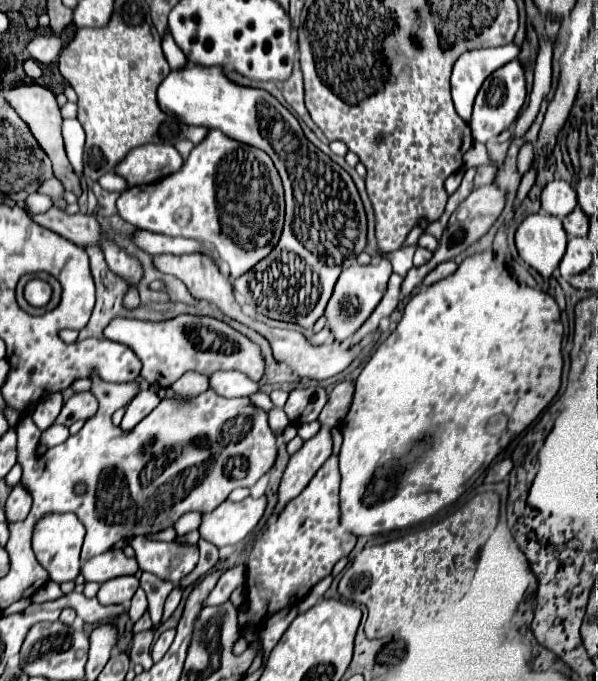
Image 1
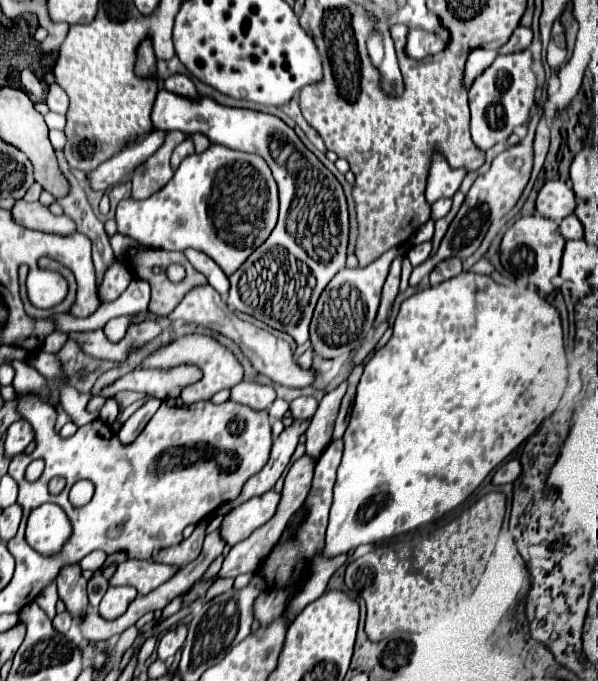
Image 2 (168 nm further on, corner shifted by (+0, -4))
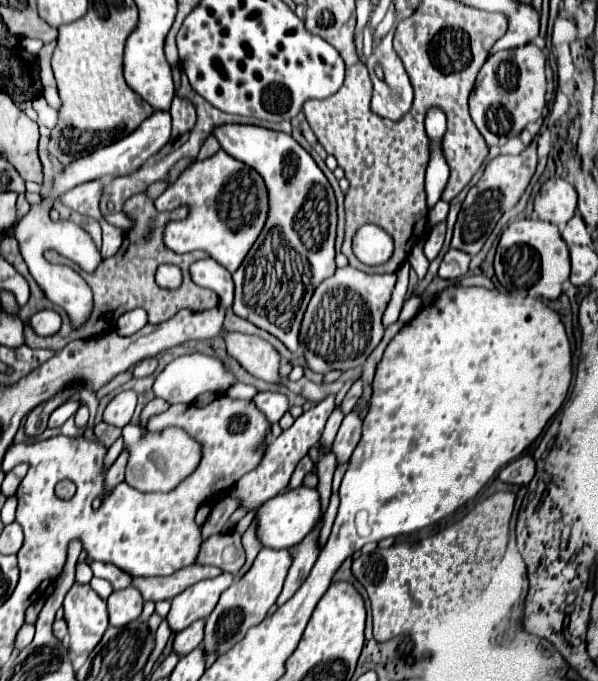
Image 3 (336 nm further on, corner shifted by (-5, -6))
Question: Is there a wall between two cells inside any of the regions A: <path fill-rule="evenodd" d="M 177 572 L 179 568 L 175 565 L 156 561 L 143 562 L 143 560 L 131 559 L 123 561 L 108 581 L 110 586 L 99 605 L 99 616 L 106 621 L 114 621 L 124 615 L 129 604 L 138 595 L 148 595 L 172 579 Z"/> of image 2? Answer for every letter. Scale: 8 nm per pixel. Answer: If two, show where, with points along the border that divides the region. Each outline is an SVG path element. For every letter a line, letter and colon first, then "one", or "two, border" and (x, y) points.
A: two, border (110, 586), (130, 585), (138, 594)

